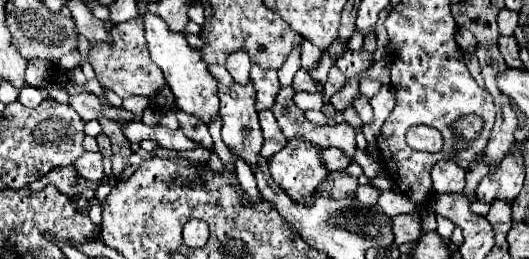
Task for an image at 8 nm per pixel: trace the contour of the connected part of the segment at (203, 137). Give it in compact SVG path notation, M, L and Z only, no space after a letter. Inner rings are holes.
M180 110L176 112L176 118L178 118L178 124L180 124L182 132L186 134L186 138L198 142L202 148L212 152L212 148L214 148L212 146L212 136L210 136L206 124L200 124L200 120L196 120L194 116L188 116L186 112L180 112Z

